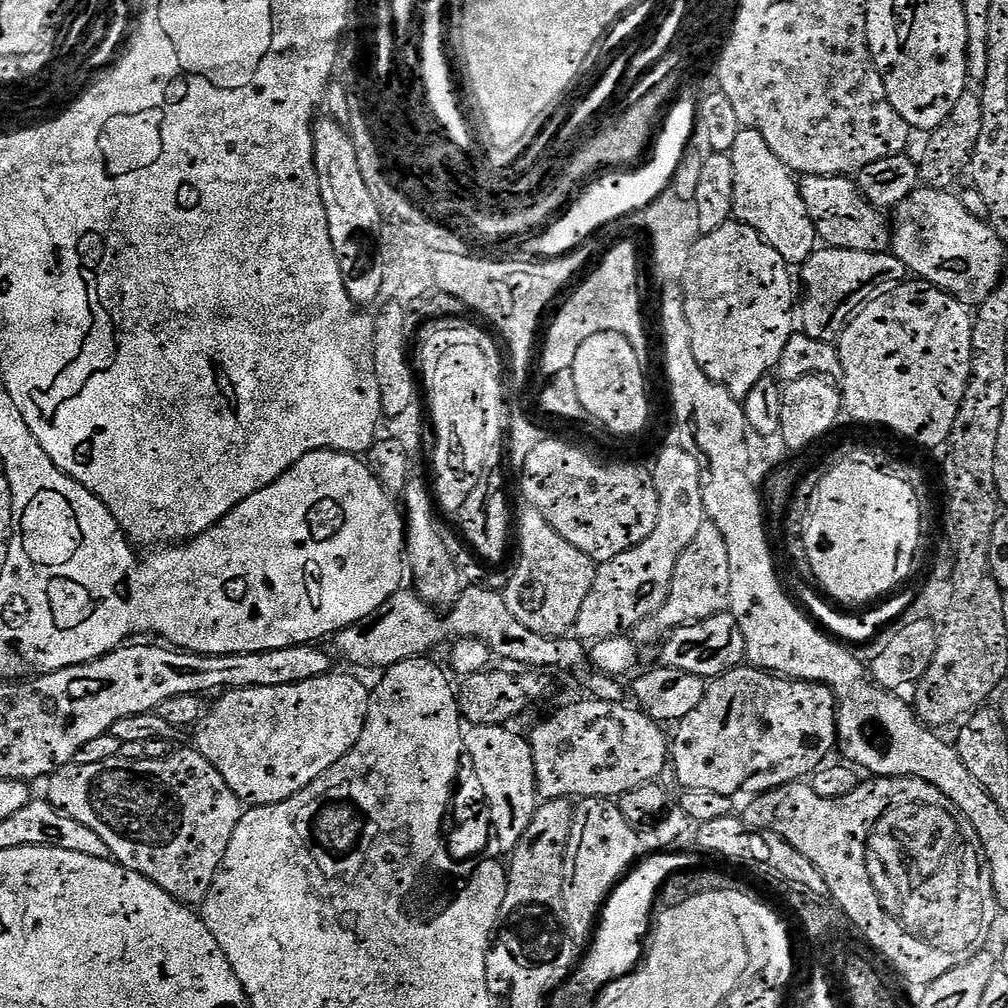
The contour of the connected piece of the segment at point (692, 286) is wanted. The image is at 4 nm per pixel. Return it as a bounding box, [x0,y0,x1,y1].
[682,222,798,398]

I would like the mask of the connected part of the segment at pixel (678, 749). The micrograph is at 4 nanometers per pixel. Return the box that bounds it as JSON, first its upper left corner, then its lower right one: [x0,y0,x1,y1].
[670,666,837,798]

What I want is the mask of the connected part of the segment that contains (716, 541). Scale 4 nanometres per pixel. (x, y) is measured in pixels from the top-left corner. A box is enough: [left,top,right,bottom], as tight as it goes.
[658,522,732,630]

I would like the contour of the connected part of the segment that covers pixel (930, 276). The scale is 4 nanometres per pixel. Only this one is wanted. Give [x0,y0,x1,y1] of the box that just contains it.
[891,190,1006,306]

